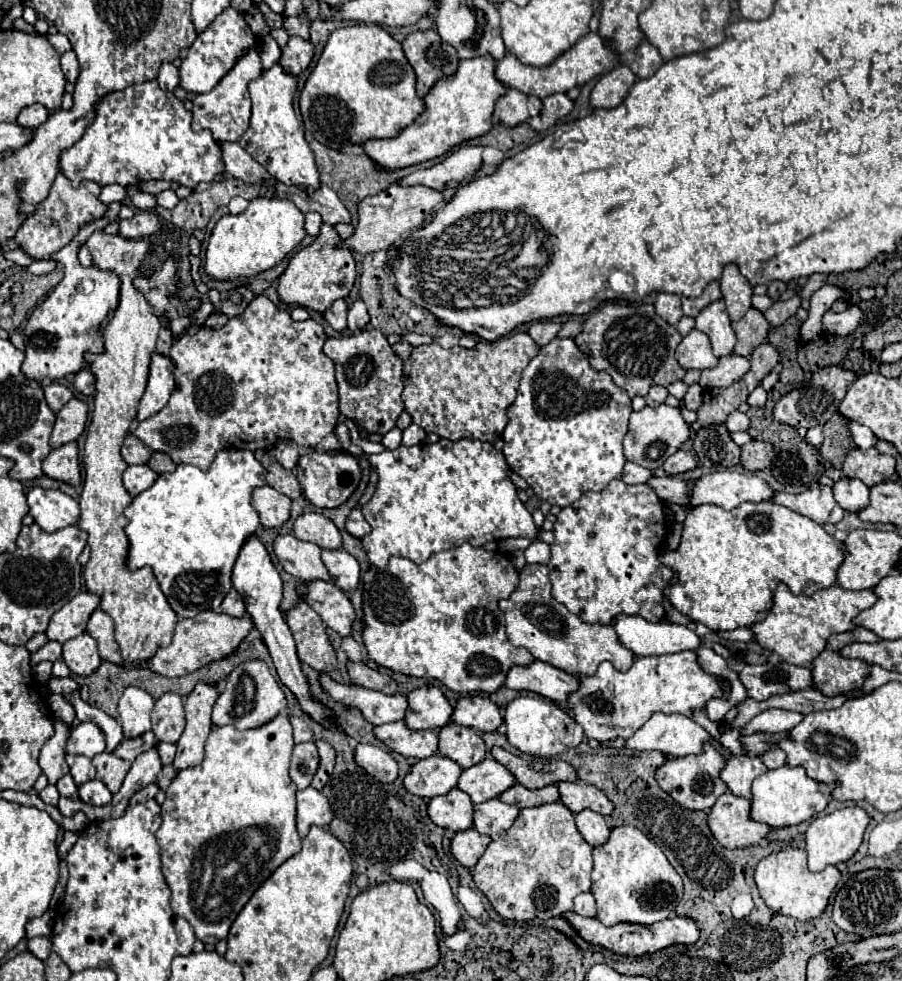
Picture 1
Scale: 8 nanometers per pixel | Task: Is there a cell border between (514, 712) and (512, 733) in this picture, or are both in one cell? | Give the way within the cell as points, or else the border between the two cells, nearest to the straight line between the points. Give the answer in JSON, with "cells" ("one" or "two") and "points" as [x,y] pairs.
{"cells":"one","points":[[512,723]]}

